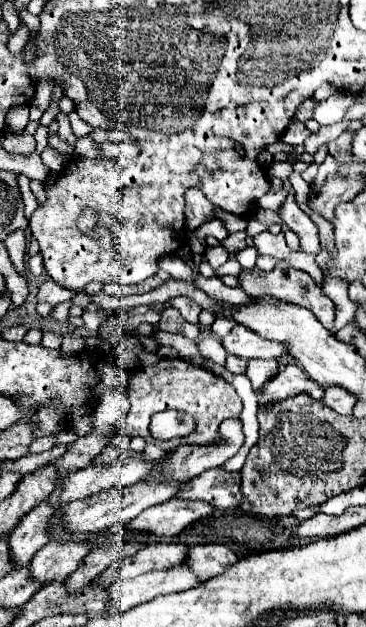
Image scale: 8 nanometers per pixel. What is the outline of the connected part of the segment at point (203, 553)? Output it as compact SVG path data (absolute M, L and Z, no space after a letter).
M197 544L189 550L185 562L193 568L199 580L207 580L209 576L227 572L233 564L237 564L237 560L239 556L225 544Z

